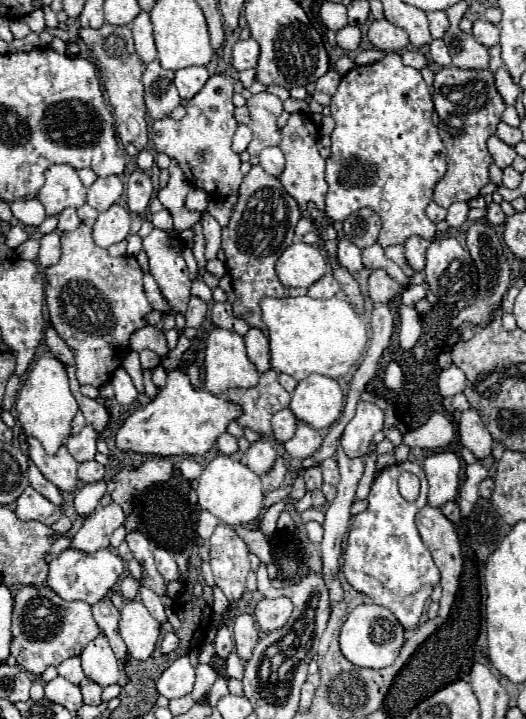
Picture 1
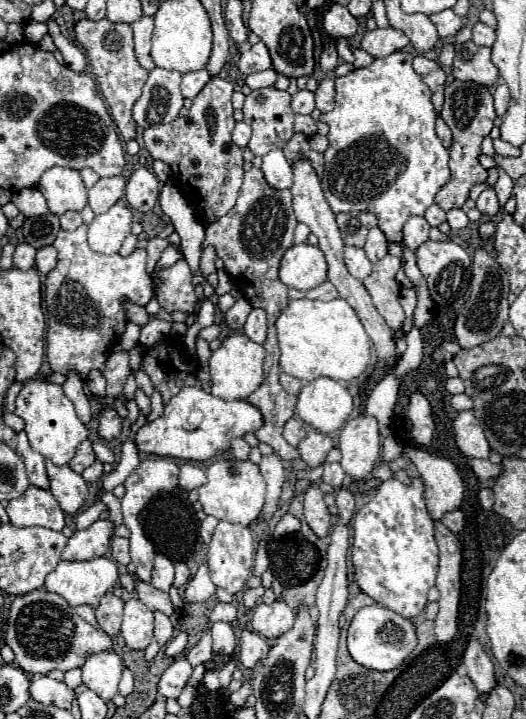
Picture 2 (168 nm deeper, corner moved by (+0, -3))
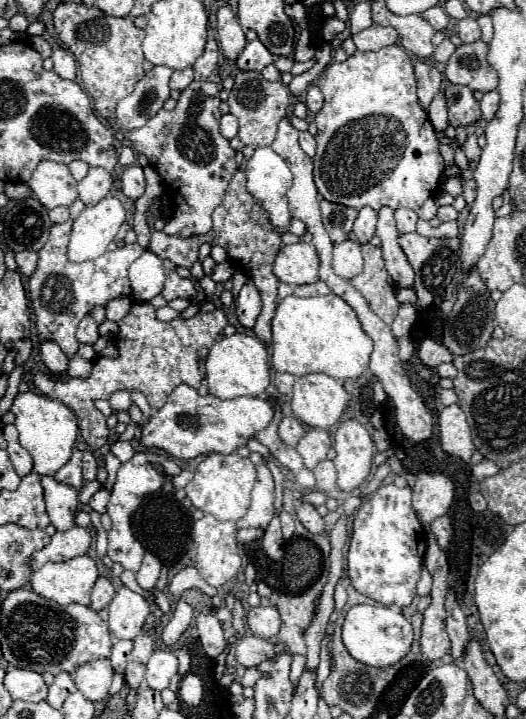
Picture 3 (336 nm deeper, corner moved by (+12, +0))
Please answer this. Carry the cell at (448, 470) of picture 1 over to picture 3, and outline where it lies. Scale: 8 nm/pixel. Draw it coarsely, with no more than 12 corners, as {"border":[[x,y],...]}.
{"border":[[418,472],[412,506],[428,530],[454,498],[446,474]]}

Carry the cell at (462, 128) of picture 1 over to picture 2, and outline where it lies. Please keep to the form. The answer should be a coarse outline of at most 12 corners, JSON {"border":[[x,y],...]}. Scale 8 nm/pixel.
{"border":[[452,81],[442,119],[452,129],[444,211],[486,183],[480,143],[494,127],[488,87]]}

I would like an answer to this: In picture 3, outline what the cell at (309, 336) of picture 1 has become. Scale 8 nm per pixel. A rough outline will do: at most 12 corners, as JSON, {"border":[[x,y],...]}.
{"border":[[336,294],[288,296],[272,366],[338,380],[368,368],[372,340]]}

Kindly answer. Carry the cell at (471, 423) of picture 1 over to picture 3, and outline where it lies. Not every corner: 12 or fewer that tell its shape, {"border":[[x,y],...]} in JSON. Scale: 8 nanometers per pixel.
{"border":[[458,404],[438,415],[442,448],[464,462],[474,454]]}

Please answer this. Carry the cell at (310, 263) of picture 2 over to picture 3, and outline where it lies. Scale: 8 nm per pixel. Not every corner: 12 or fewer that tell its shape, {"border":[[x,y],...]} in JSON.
{"border":[[312,242],[282,246],[274,274],[286,284],[318,280]]}

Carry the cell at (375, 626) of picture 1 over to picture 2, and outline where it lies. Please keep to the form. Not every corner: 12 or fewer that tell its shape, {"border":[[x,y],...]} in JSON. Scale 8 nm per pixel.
{"border":[[362,607],[348,629],[350,657],[392,671],[414,651],[410,619]]}

